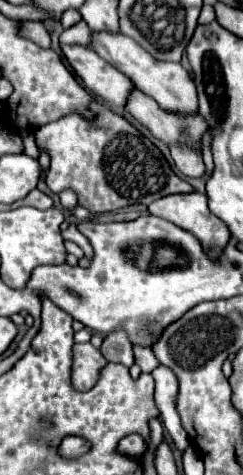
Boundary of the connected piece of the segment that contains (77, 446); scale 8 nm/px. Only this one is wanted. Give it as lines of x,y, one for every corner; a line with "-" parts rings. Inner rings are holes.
64,436
58,450
66,458
78,458
90,450
90,442
80,436

